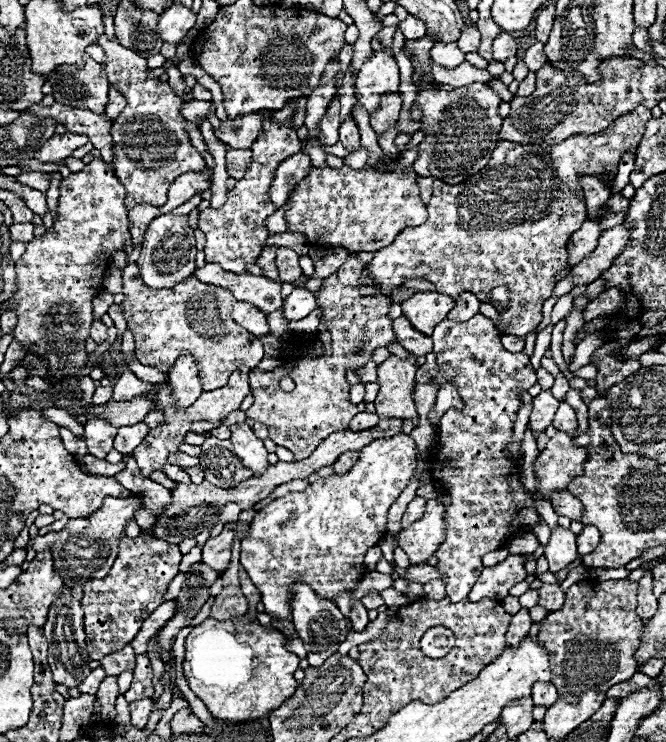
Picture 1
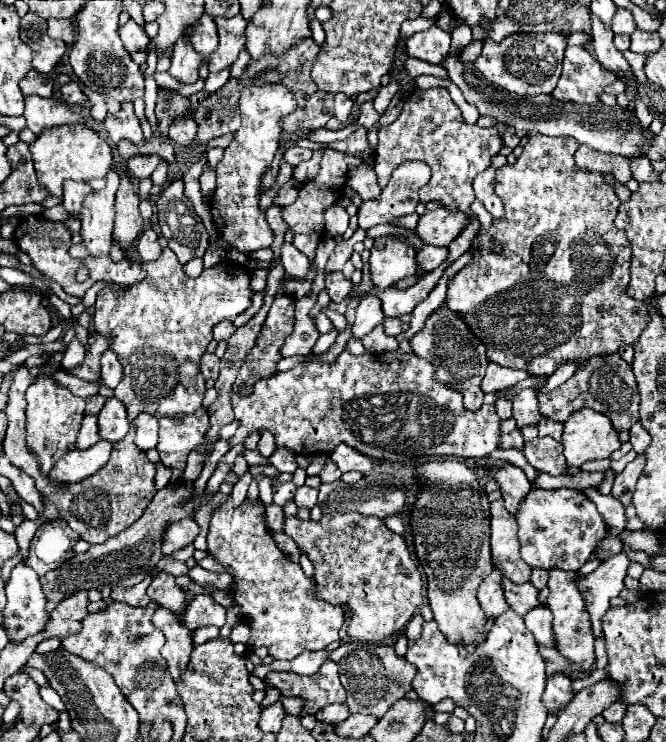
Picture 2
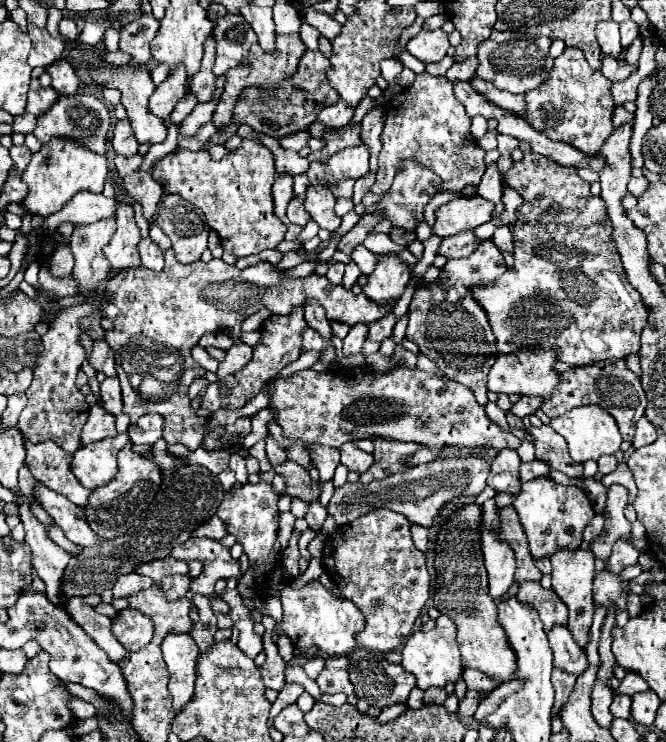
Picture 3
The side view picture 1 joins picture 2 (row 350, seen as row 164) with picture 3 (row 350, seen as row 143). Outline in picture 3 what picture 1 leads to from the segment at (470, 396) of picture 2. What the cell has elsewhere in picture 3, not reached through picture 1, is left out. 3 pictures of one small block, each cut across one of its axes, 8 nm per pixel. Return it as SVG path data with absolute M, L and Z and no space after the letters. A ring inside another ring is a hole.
M484 240L480 248L468 258L452 258L440 270L446 280L436 278L430 284L418 280L414 298L408 310L408 328L406 338L418 344L418 348L438 364L446 378L468 386L476 402L488 404L488 368L492 368L492 360L496 360L496 338L488 324L486 310L472 296L472 288L496 282L506 272L506 262L502 252L494 246L492 240Z

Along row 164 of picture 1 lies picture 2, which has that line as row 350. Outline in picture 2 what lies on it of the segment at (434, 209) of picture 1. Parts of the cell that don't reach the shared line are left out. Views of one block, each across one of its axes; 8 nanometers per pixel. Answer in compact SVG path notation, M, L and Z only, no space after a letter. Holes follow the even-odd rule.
M532 132L528 136L528 144L524 146L522 156L518 158L516 164L506 164L502 168L496 170L496 182L494 182L494 192L496 196L504 202L504 216L502 218L494 218L490 230L480 230L472 242L474 248L474 256L472 260L456 272L454 278L448 280L448 296L446 296L446 306L456 312L458 316L464 318L464 322L468 324L468 328L472 330L472 334L486 346L488 352L488 360L506 368L520 368L526 370L532 376L550 376L560 364L564 362L572 362L572 360L580 360L580 364L592 356L600 356L600 354L614 354L618 352L618 348L622 344L634 344L638 340L638 336L642 334L642 330L648 326L650 322L650 312L648 306L644 302L632 300L626 294L626 286L630 280L630 258L632 258L632 250L628 244L628 238L624 236L624 230L618 230L614 226L614 218L620 206L618 196L614 194L614 188L610 184L604 182L604 178L596 172L588 172L576 166L574 162L574 152L579 144L570 136L544 136L540 132Z

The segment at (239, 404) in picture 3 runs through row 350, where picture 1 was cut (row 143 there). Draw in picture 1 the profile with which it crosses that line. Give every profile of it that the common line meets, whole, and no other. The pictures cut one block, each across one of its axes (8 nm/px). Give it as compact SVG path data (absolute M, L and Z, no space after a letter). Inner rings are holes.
M262 112L262 116L264 116L262 118L262 132L250 148L252 162L250 162L248 172L244 172L244 178L238 180L234 190L228 192L224 206L202 210L200 222L198 222L198 228L206 236L206 246L204 246L206 262L220 264L224 270L236 272L236 274L246 272L246 264L254 262L260 256L262 244L268 238L268 230L266 230L264 222L276 210L268 198L268 188L270 188L270 182L274 178L276 168L286 158L300 152L300 148L302 148L302 142L296 136L296 130L292 126L294 124L292 120L274 122L270 118L272 112Z

